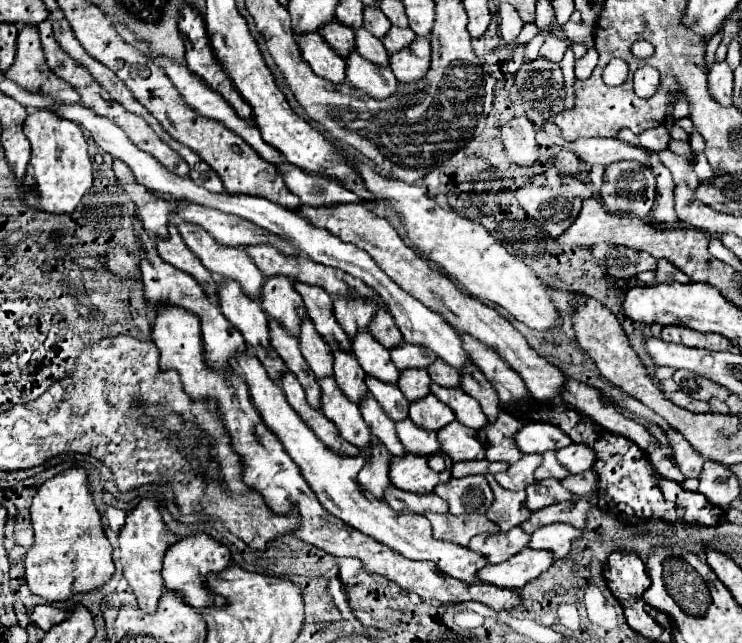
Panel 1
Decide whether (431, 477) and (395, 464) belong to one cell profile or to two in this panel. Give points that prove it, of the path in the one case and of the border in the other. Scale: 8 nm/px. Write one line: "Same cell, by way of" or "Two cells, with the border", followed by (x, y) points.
Same cell, by way of (410, 480)

